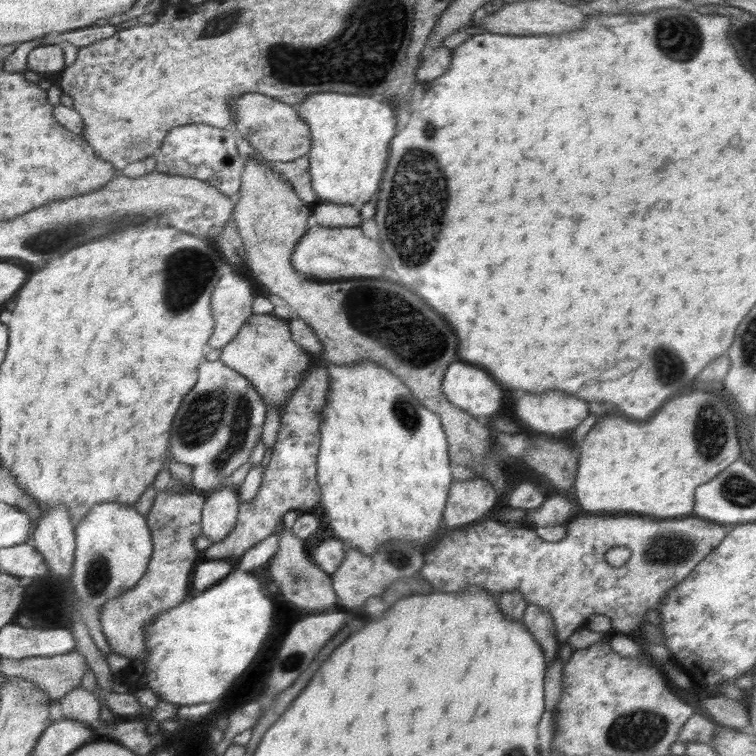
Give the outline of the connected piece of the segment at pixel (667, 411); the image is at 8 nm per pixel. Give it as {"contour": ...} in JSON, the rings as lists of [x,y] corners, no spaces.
{"contour":[[[692,390],[676,396],[646,421],[632,422],[620,416],[601,416],[577,446],[579,465],[572,497],[582,513],[601,515],[646,514],[663,519],[692,514],[698,486],[710,482],[741,458],[736,416],[717,392],[704,390]]]}

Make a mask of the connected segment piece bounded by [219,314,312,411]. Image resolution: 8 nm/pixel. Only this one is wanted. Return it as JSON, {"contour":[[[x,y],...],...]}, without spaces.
{"contour":[[[252,314],[238,334],[220,351],[220,361],[250,381],[265,405],[276,405],[282,411],[290,395],[298,390],[310,370],[312,354],[294,343],[288,320],[274,314]]]}

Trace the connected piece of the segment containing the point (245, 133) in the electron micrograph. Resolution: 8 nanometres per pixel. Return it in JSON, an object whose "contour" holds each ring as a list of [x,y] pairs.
{"contour":[[[244,93],[233,99],[231,110],[235,114],[237,136],[247,140],[262,159],[288,162],[309,154],[312,144],[310,129],[293,105],[260,93]]]}

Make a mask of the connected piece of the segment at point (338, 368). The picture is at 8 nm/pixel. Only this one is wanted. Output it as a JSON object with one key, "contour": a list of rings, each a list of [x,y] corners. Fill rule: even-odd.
{"contour":[[[356,362],[349,365],[328,364],[327,372],[330,376],[330,392],[326,397],[326,404],[321,410],[322,426],[319,434],[321,441],[317,454],[317,483],[322,490],[320,502],[329,519],[330,526],[334,530],[334,538],[342,539],[348,548],[361,550],[364,554],[373,555],[386,541],[390,539],[408,540],[416,544],[422,552],[428,544],[436,538],[439,540],[445,531],[443,522],[443,512],[450,494],[450,485],[455,481],[452,477],[453,464],[449,458],[448,441],[446,433],[442,429],[439,416],[428,410],[420,401],[411,394],[410,390],[386,368],[378,366],[372,362]]]}

